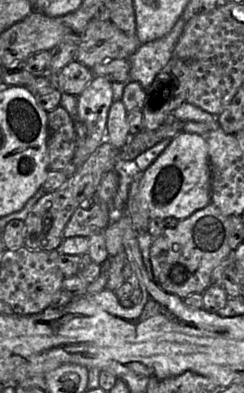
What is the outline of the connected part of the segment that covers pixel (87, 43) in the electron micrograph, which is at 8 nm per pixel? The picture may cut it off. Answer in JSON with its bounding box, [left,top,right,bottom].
[75,20,141,68]

